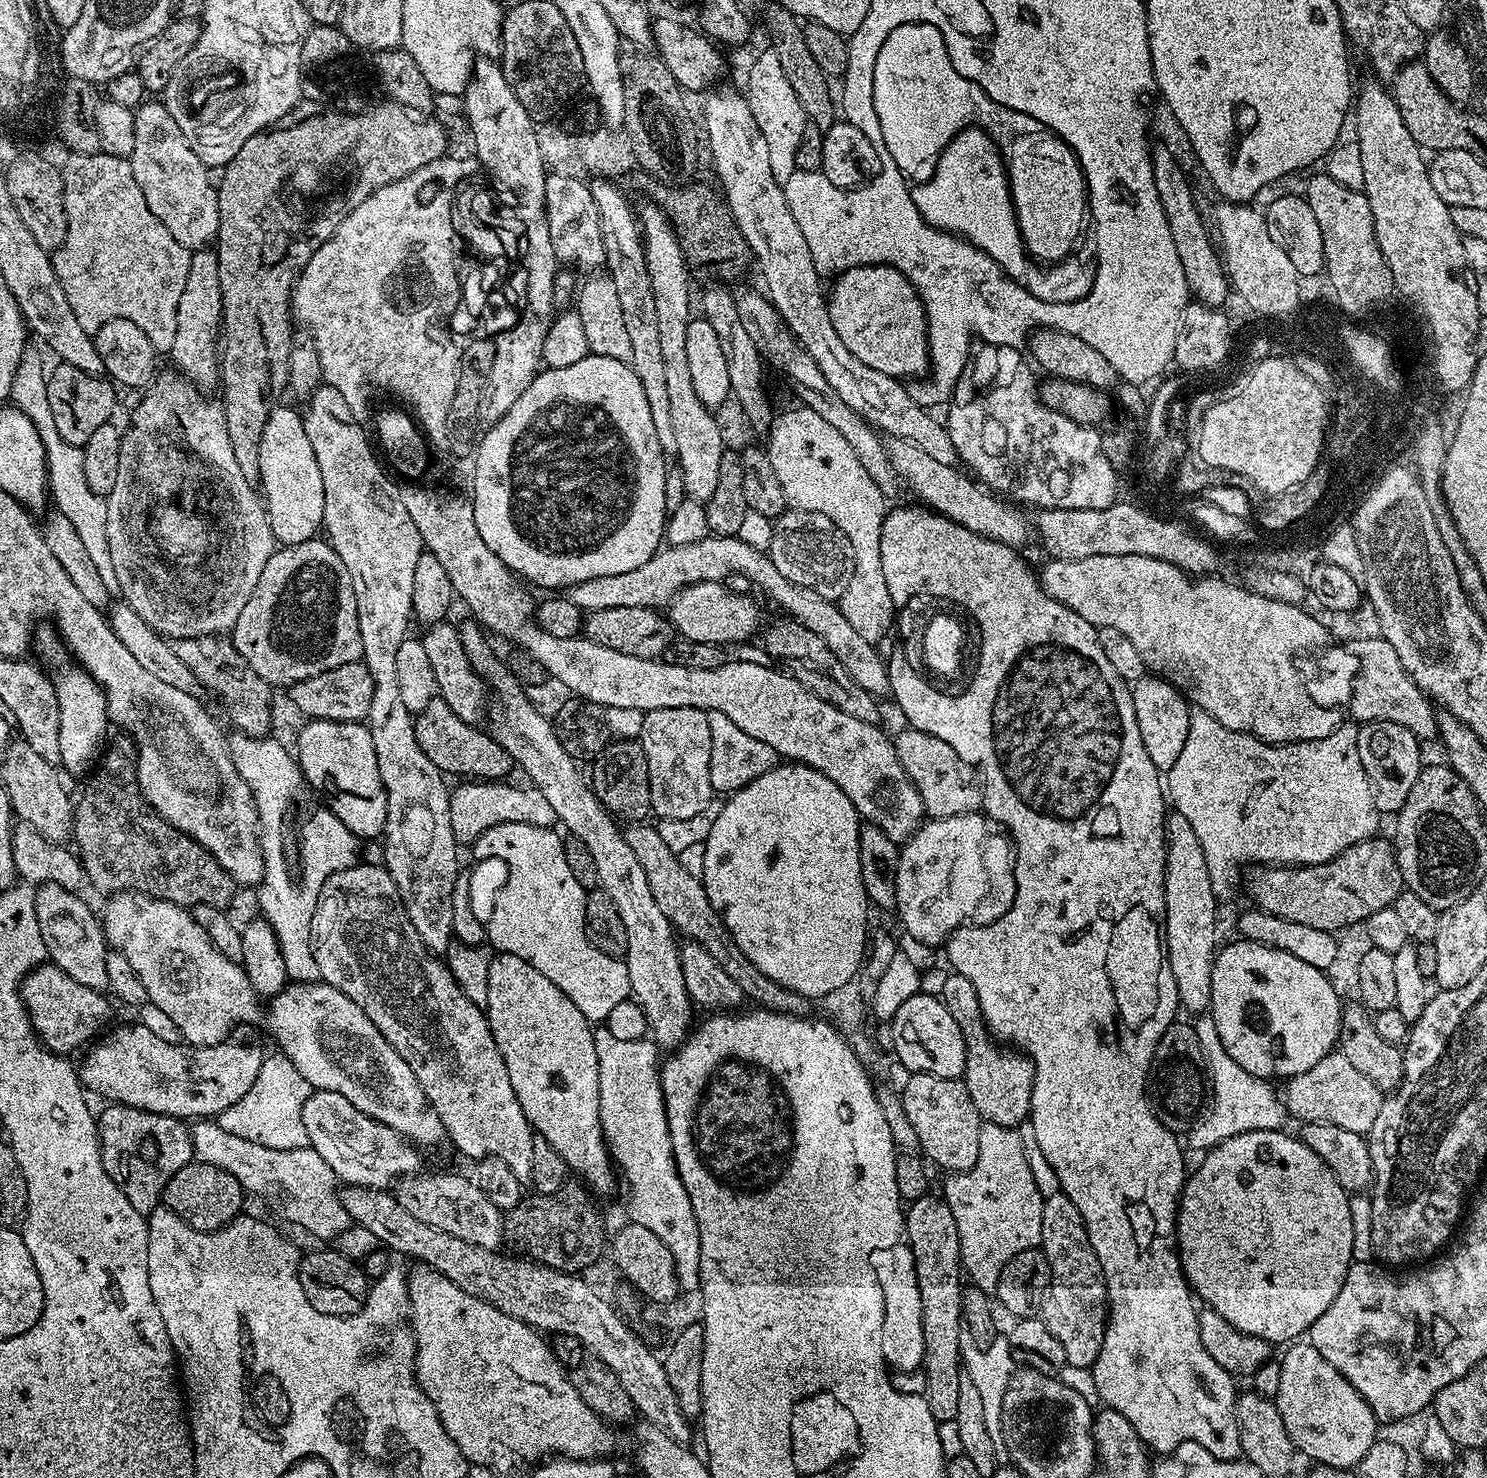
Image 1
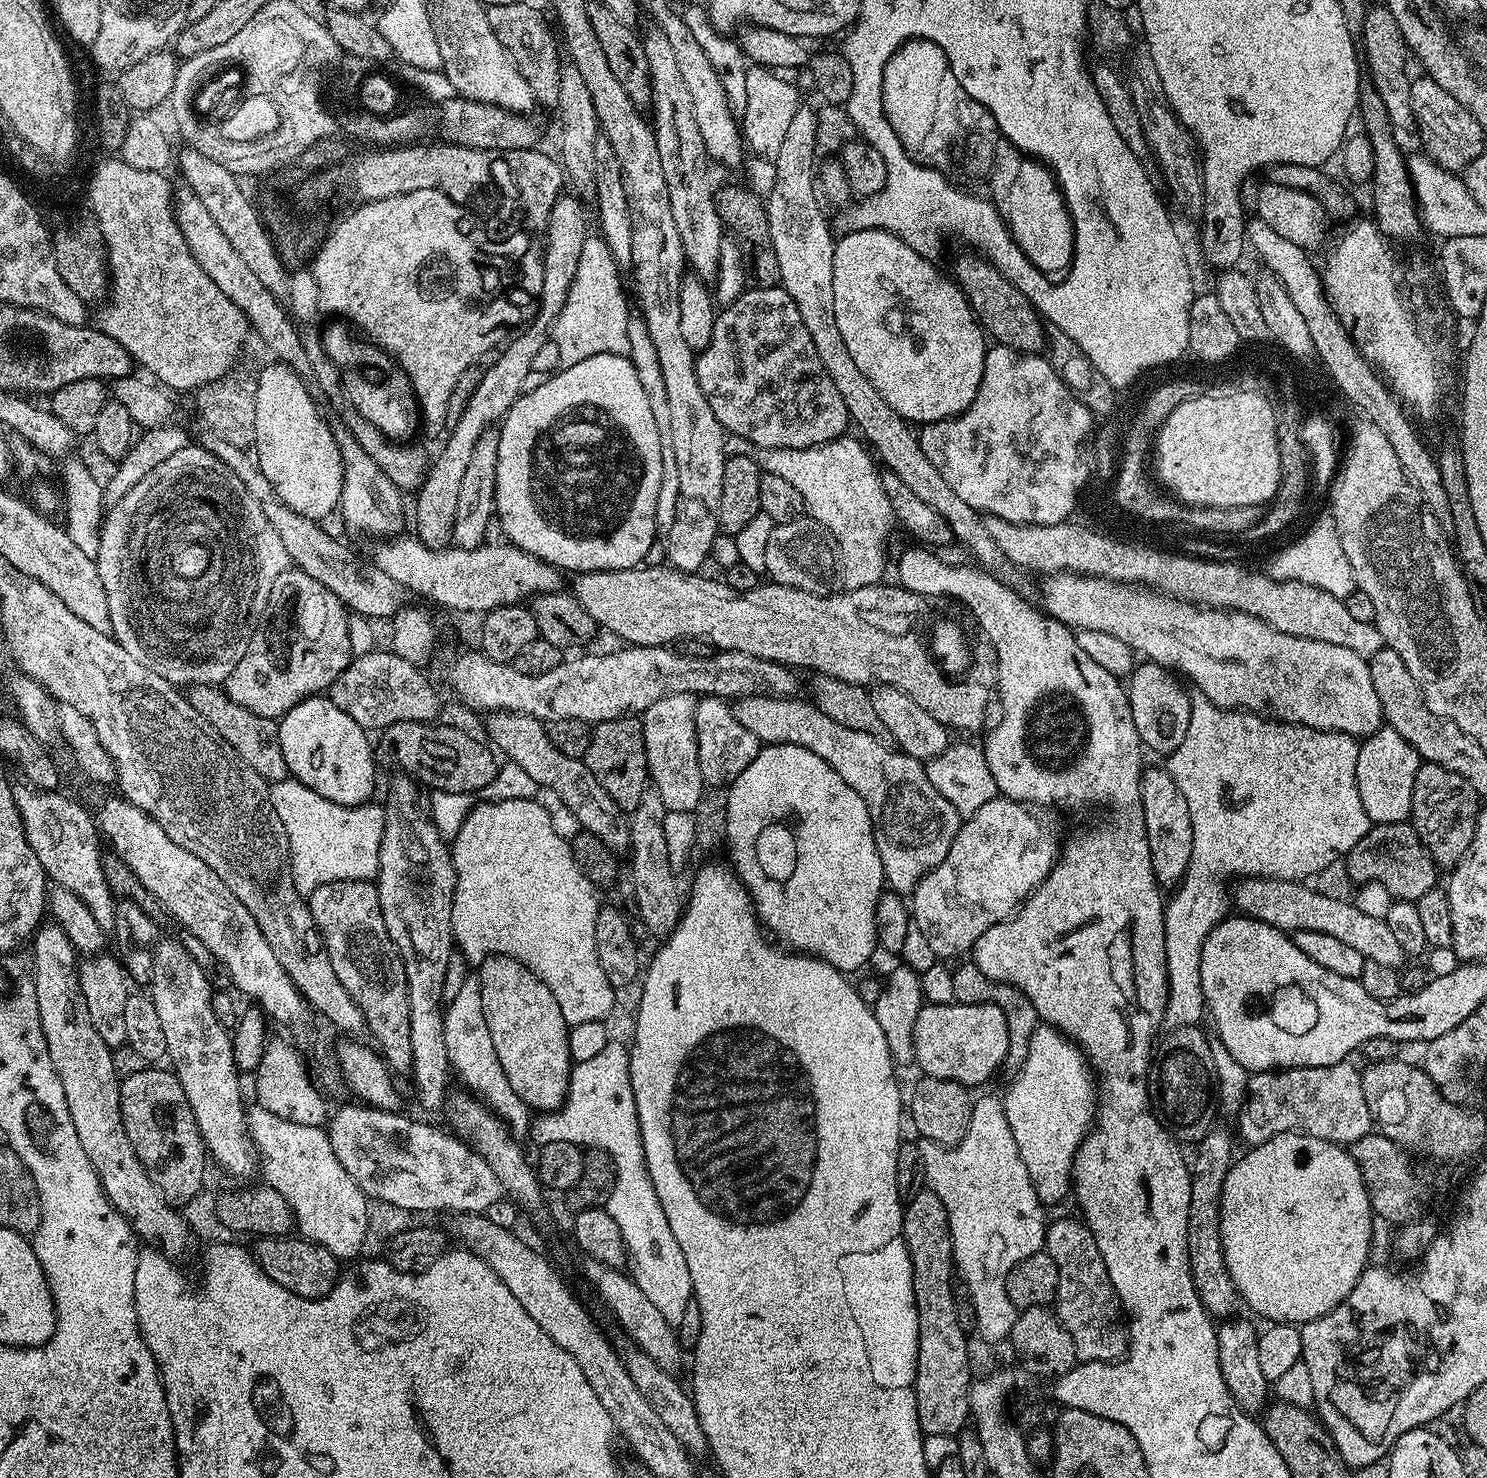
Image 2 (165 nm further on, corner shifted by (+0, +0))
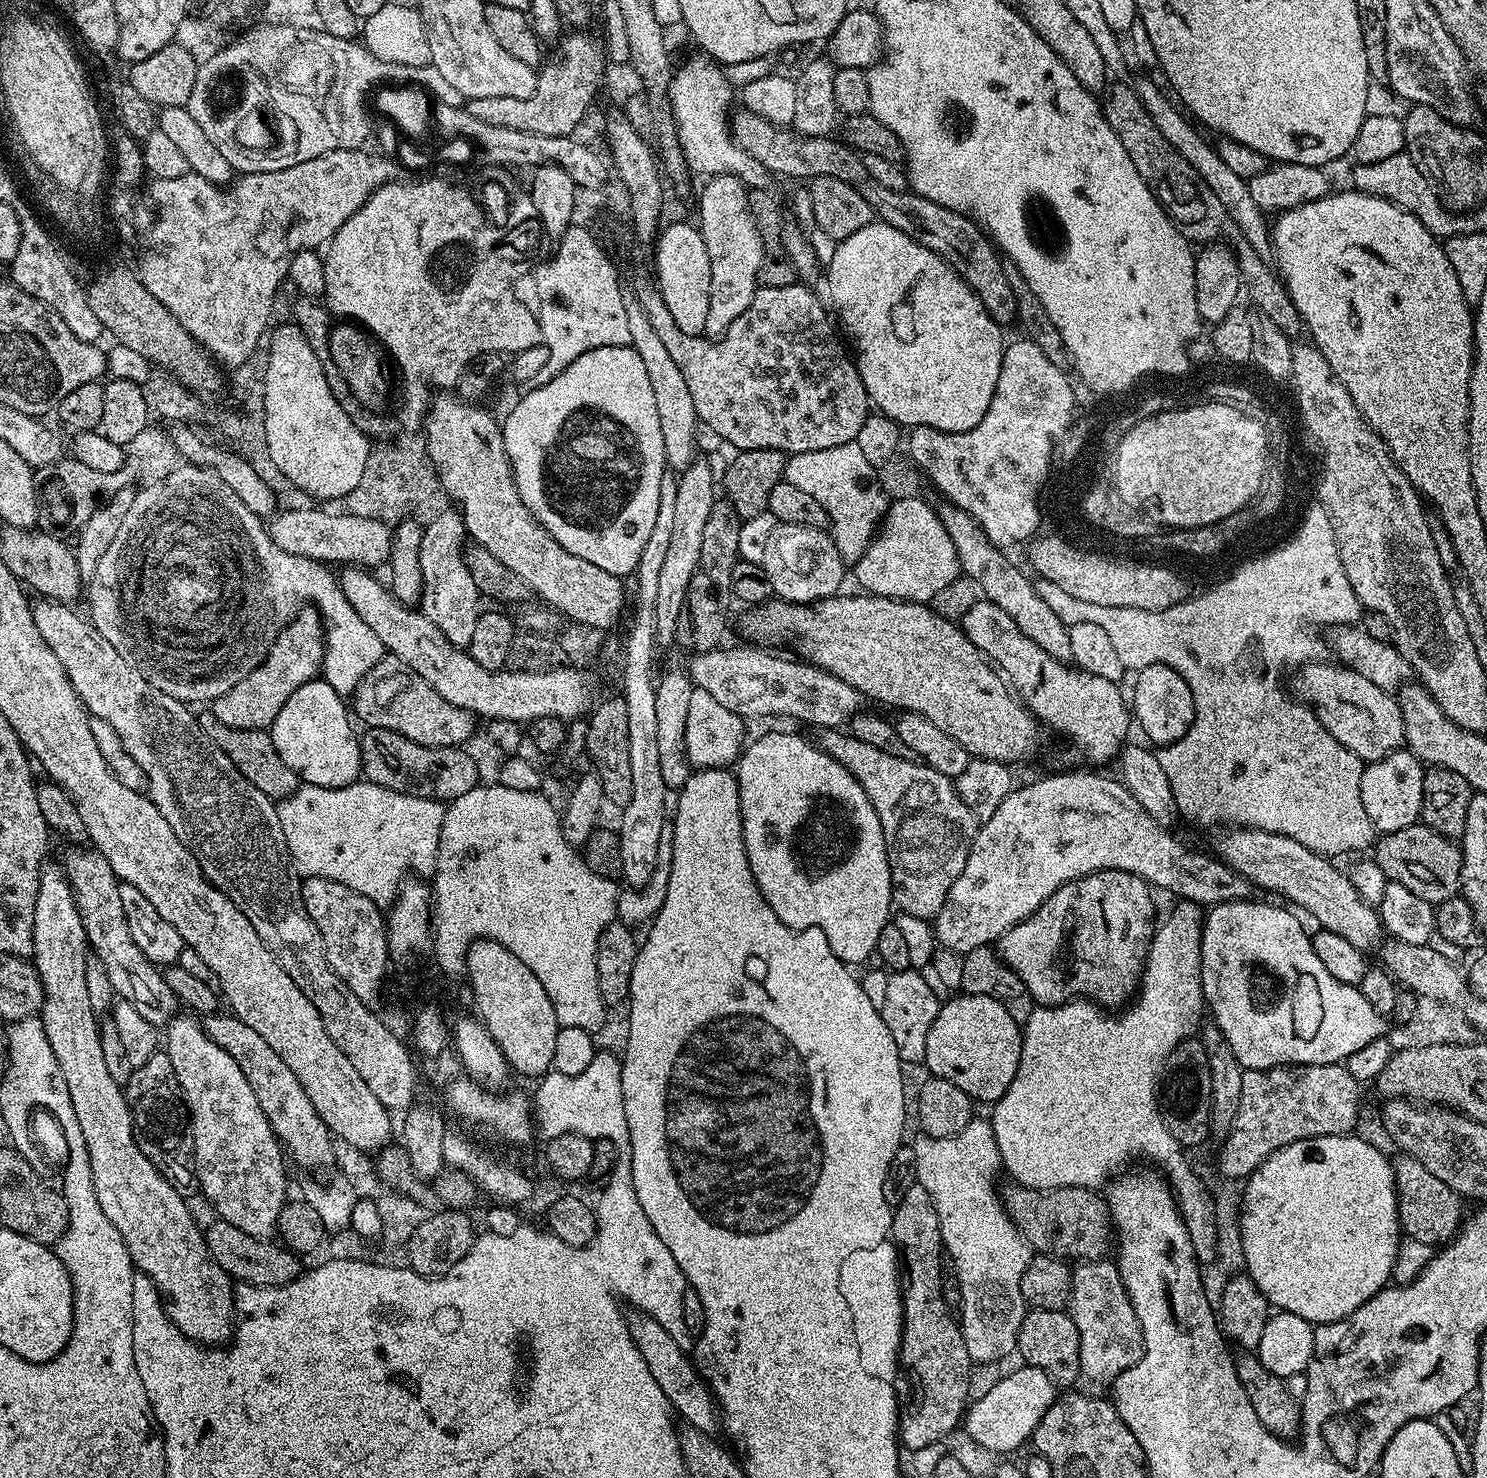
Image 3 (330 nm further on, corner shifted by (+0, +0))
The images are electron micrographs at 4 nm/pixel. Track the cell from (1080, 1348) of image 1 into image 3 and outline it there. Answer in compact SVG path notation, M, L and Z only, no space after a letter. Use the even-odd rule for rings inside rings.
M1111 1259L1086 1260L1072 1268L1072 1294L1067 1314L1078 1330L1080 1374L1086 1381L1111 1386L1144 1353L1144 1331L1132 1300L1120 1277L1119 1267Z

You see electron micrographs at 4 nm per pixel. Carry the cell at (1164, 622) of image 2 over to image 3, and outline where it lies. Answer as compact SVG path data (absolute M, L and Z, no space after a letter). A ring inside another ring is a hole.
M1339 663L1308 664L1304 668L1304 696L1318 722L1346 746L1362 762L1380 760L1391 752L1403 749L1404 723L1397 697L1390 692L1378 690L1374 682L1362 678L1354 670Z

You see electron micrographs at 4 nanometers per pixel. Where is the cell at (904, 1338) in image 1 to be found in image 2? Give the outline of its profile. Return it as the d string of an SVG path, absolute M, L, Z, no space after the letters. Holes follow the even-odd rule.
M901 1235L885 1241L880 1248L870 1249L850 1250L839 1259L846 1302L861 1331L861 1349L875 1384L883 1389L912 1388L918 1364L918 1314L909 1250Z

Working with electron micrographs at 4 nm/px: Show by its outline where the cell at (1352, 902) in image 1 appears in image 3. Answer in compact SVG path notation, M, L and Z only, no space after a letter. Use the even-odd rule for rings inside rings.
M1423 822L1414 823L1406 830L1381 835L1374 844L1374 858L1378 862L1378 866L1382 866L1382 870L1388 875L1391 883L1406 886L1406 890L1411 890L1413 894L1418 894L1418 898L1422 898L1434 906L1444 900L1449 900L1451 896L1460 892L1460 875L1464 862L1461 845L1455 839L1438 834Z

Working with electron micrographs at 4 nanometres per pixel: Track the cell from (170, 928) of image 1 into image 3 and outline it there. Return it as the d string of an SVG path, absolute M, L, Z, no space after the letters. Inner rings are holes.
M180 1019L167 1025L166 1051L190 1117L199 1191L204 1191L219 1219L259 1240L271 1237L277 1231L280 1211L289 1195L282 1145L280 1141L272 1144L276 1136L274 1133L268 1136L270 1126L264 1128L266 1120L256 1120L258 1098L252 1100L254 1090L248 1092L250 1082L244 1084L246 1074L240 1076L238 1062L211 1040L203 1027L192 1028L190 1021Z

